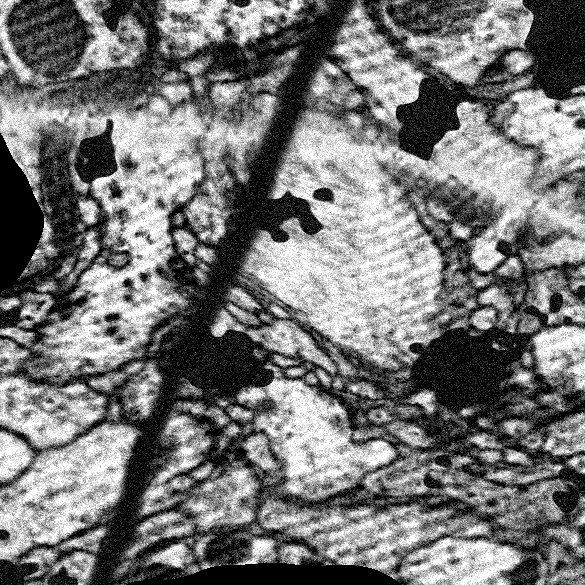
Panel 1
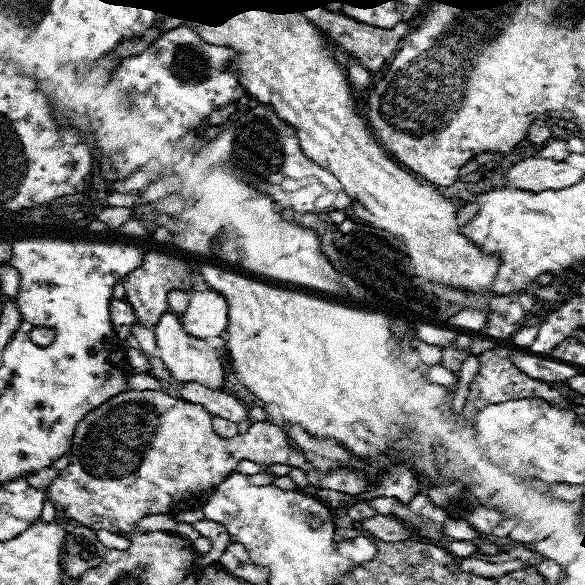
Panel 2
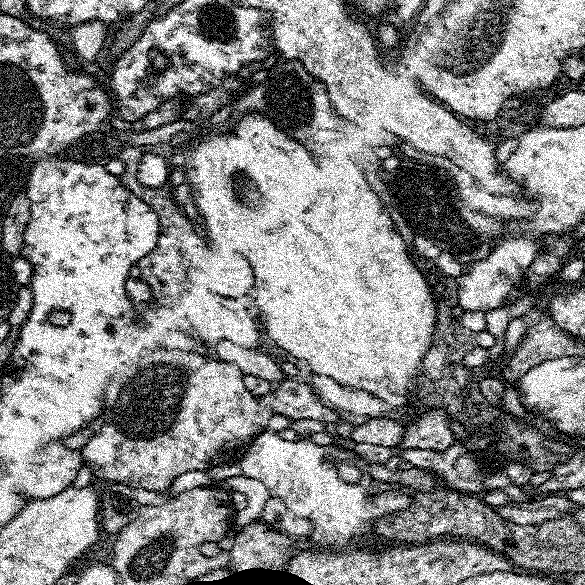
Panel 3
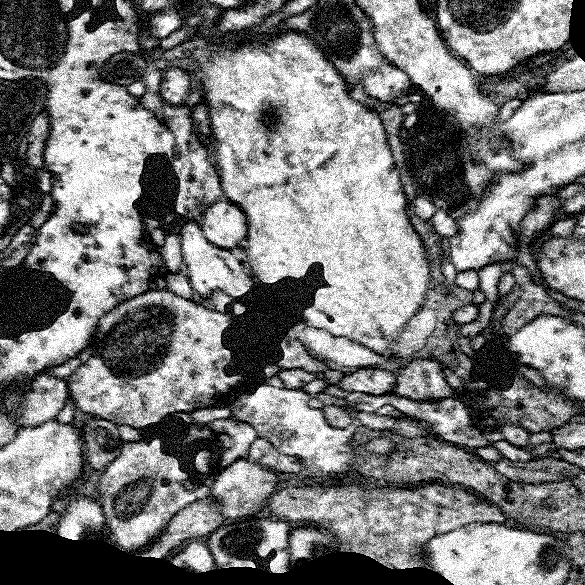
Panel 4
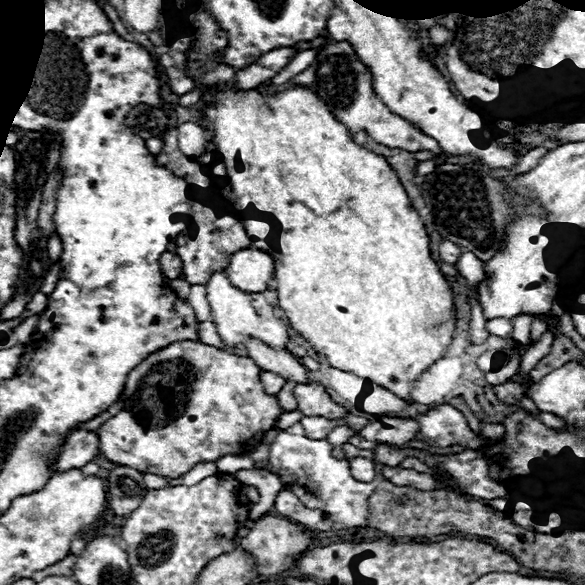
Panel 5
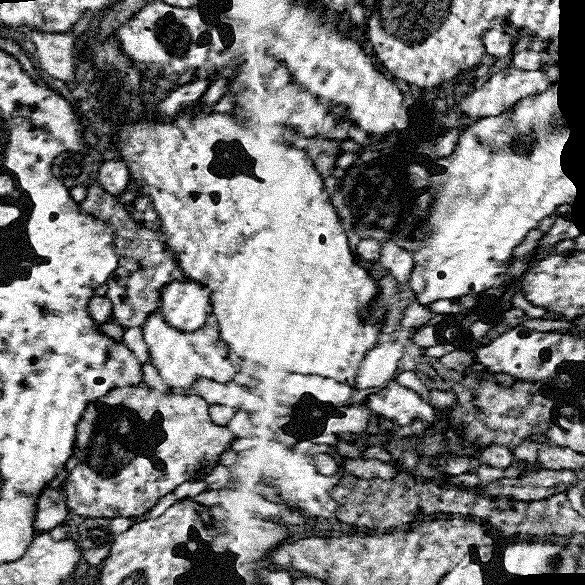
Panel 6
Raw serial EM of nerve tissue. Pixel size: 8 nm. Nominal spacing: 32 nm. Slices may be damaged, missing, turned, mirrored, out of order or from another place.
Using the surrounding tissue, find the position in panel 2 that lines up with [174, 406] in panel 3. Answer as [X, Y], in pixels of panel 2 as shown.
[140, 448]

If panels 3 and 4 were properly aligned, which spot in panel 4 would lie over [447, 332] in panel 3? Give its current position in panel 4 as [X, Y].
[440, 289]

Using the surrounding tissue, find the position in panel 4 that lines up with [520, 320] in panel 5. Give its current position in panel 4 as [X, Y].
[489, 272]

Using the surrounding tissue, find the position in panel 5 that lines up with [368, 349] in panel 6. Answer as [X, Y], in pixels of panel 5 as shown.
[426, 364]

